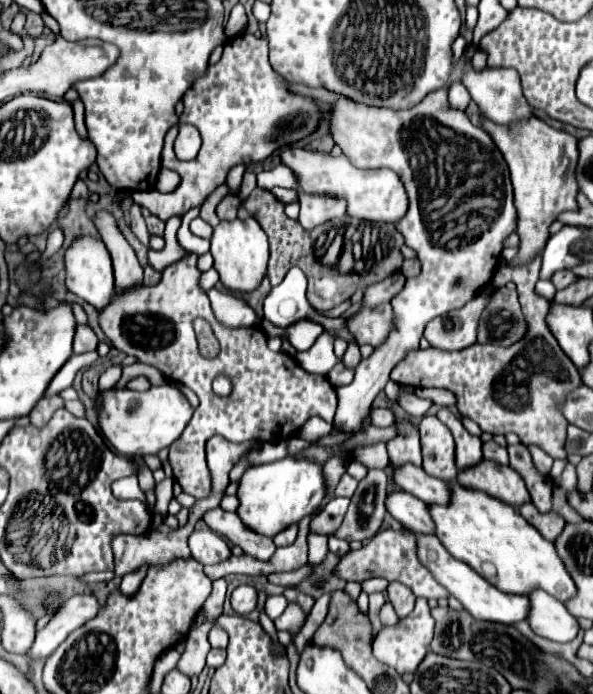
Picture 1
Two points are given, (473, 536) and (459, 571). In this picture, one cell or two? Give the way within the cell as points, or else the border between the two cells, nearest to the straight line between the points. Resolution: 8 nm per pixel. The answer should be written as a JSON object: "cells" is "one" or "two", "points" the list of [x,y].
{"cells":"two","points":[[436,535],[453,558],[468,564],[477,574],[486,578],[489,584],[493,584],[495,588],[507,594],[520,594],[521,596],[529,597]]}

